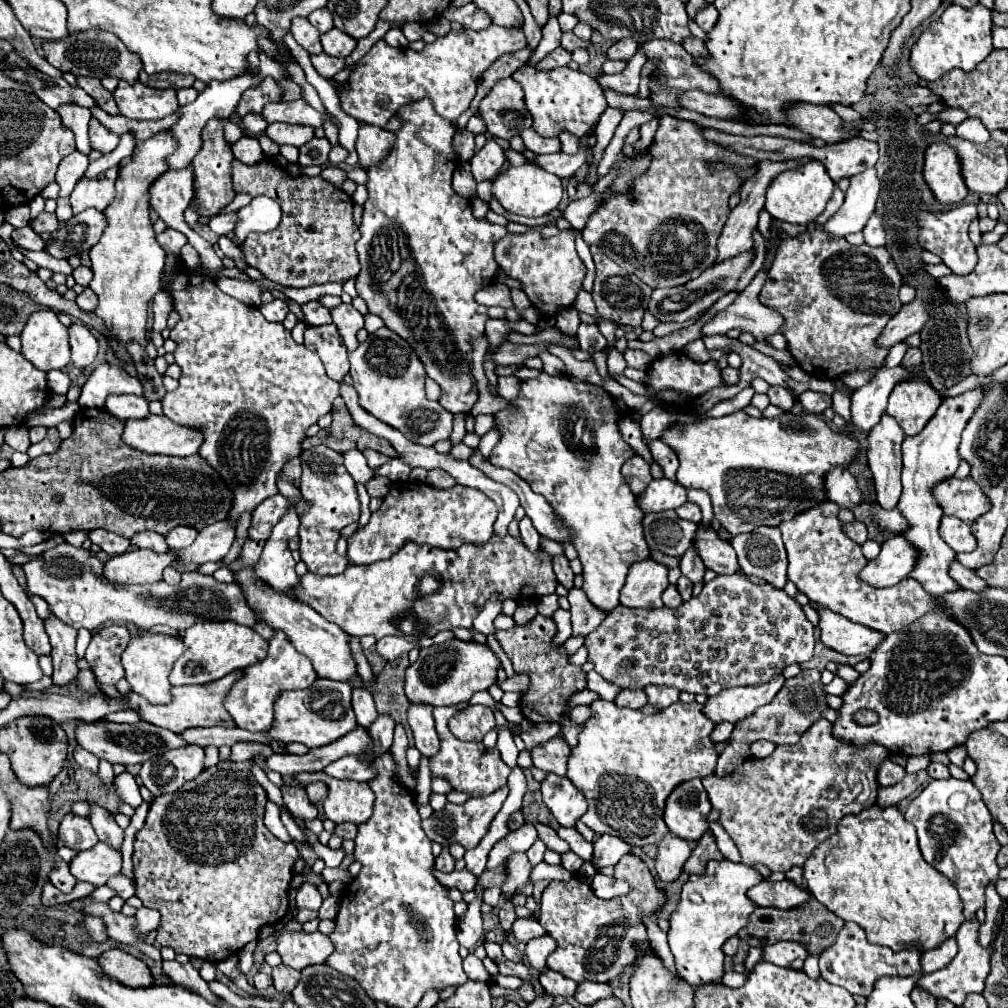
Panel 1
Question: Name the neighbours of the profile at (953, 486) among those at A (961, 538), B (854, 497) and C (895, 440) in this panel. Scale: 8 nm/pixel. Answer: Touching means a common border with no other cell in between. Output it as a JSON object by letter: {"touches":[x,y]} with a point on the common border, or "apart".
{"A":{"touches":[957,517]},"B":"apart","C":"apart"}

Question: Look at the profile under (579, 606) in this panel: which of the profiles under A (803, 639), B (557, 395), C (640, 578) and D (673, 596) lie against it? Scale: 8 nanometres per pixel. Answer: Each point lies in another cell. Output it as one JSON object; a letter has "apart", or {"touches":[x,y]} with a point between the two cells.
{"A":{"touches":[598,626]},"B":{"touches":[591,601]},"C":"apart","D":"apart"}

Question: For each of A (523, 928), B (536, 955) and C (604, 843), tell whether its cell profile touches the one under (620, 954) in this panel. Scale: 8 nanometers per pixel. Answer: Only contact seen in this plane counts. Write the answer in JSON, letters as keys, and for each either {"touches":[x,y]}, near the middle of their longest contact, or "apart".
{"A":{"touches":[542,926]},"B":{"touches":[553,951]},"C":{"touches":[620,858]}}

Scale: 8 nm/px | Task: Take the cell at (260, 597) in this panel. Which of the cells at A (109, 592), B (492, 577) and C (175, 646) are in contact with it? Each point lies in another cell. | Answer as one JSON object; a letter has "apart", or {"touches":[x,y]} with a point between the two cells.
{"A":{"touches":[244,596]},"B":{"touches":[324,617]},"C":"apart"}

